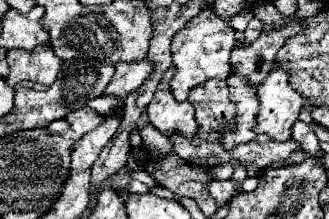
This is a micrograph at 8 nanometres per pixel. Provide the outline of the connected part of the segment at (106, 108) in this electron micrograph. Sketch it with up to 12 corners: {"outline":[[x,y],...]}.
{"outline":[[97,96],[87,106],[99,114],[117,112],[119,102],[115,96]]}

